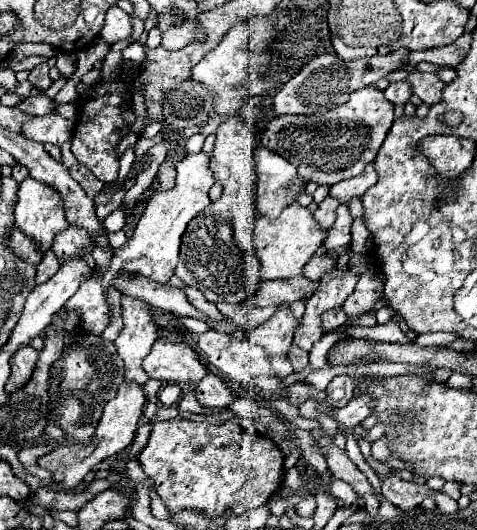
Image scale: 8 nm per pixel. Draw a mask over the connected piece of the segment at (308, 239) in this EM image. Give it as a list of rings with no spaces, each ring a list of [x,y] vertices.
[[[298,203],[288,205],[278,219],[256,215],[254,243],[256,243],[258,257],[262,261],[260,277],[262,279],[290,279],[290,277],[302,275],[304,265],[312,259],[312,255],[318,253],[326,235],[328,231],[322,229],[312,217],[312,213]]]

